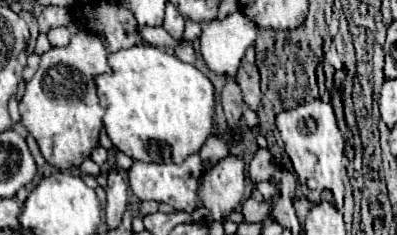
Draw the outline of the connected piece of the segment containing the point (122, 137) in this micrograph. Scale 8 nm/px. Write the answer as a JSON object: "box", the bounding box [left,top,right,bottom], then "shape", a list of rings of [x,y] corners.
{"box":[96,43,216,165],"shape":[[[146,43],[110,53],[108,63],[112,67],[112,75],[98,77],[96,87],[98,87],[98,99],[106,109],[104,127],[112,143],[122,153],[126,153],[136,161],[180,165],[188,155],[200,151],[204,141],[212,135],[214,109],[216,109],[214,85],[202,71],[198,71],[190,63],[180,61],[176,55],[160,51]]]}

